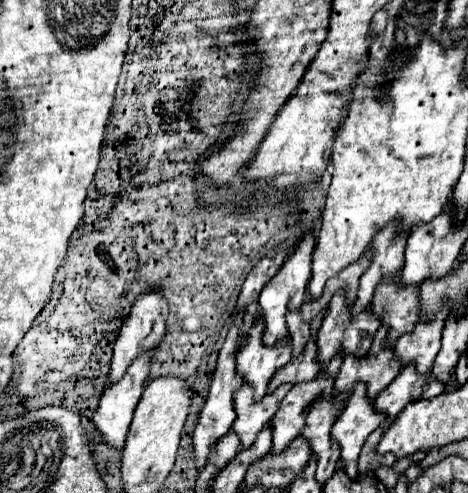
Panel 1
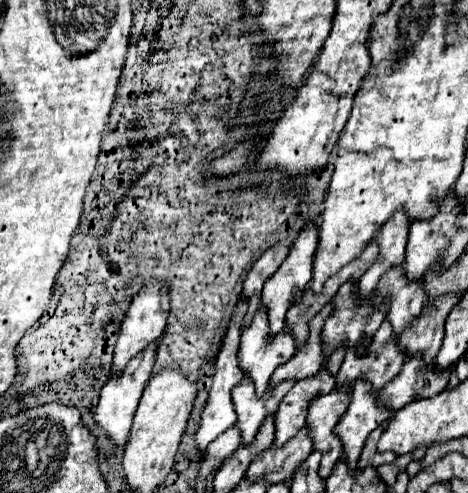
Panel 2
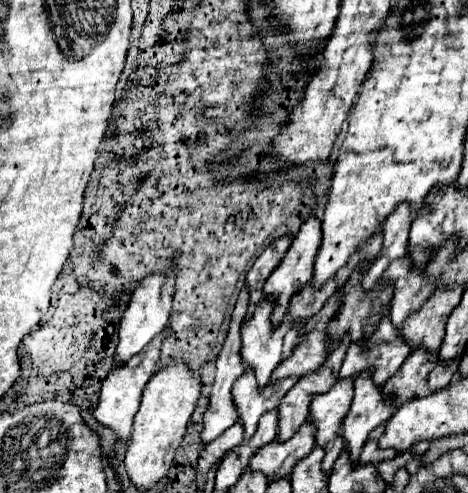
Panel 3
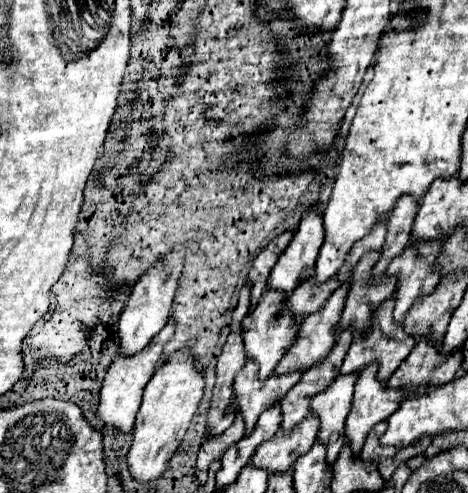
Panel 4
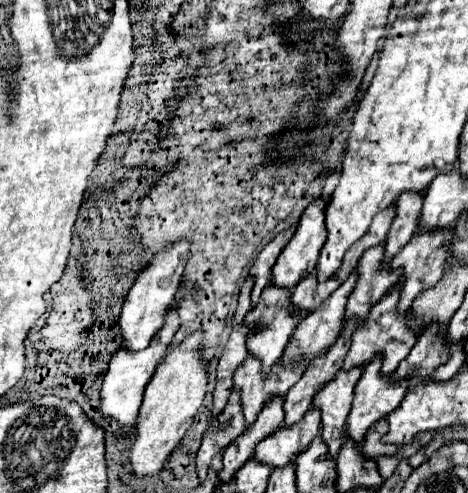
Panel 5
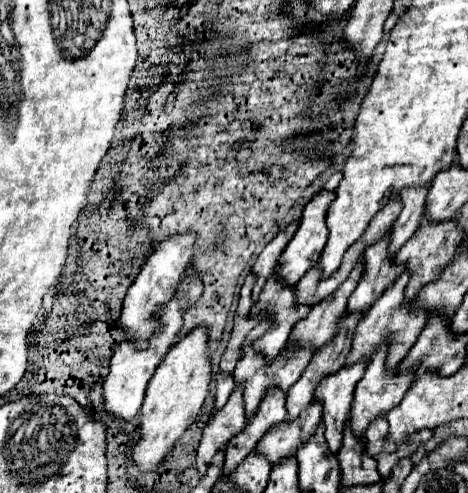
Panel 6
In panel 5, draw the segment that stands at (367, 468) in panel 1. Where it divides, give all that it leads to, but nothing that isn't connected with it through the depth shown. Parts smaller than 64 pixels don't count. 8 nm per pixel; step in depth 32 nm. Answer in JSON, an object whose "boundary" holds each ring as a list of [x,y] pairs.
{"boundary":[[[378,420],[370,430],[368,430],[368,436],[364,438],[364,446],[362,446],[362,454],[366,458],[372,458],[376,460],[380,454],[396,454],[396,446],[392,444],[382,444],[382,436],[388,432],[388,422],[386,420]]]}

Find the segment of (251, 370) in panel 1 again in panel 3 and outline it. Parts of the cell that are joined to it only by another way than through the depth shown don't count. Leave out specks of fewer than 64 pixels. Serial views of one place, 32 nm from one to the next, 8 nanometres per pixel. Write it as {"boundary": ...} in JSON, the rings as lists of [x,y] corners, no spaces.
{"boundary":[[[262,300],[260,306],[256,308],[254,316],[242,326],[242,350],[240,350],[240,354],[242,354],[244,366],[254,372],[254,376],[258,380],[258,390],[264,390],[266,388],[266,384],[270,382],[272,370],[280,362],[284,362],[292,354],[292,350],[296,348],[296,344],[298,344],[298,332],[292,326],[290,318],[286,316],[284,318],[284,324],[276,332],[272,332],[272,324],[268,320],[268,312],[272,312],[272,308],[268,308],[268,304],[264,304],[264,300]]]}

